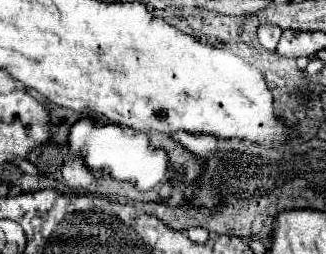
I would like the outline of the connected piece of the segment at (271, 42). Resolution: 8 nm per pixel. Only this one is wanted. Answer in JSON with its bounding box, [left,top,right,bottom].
[258,24,282,52]

